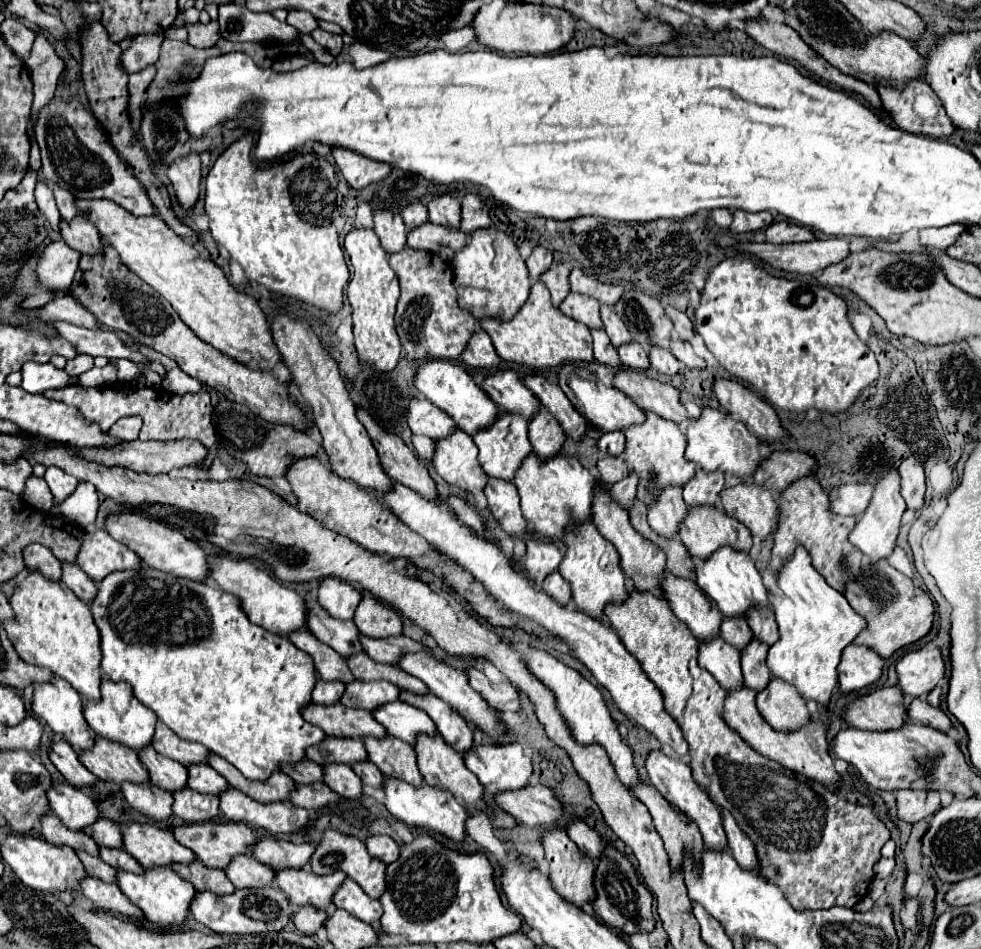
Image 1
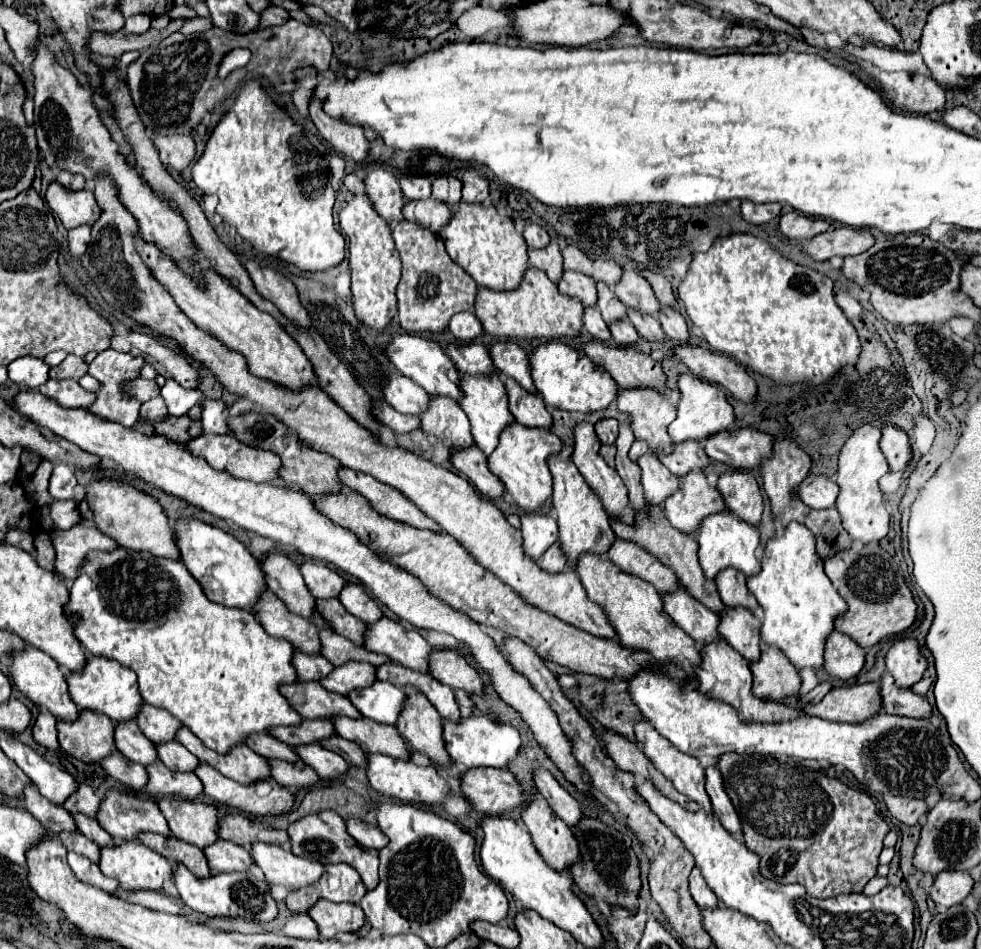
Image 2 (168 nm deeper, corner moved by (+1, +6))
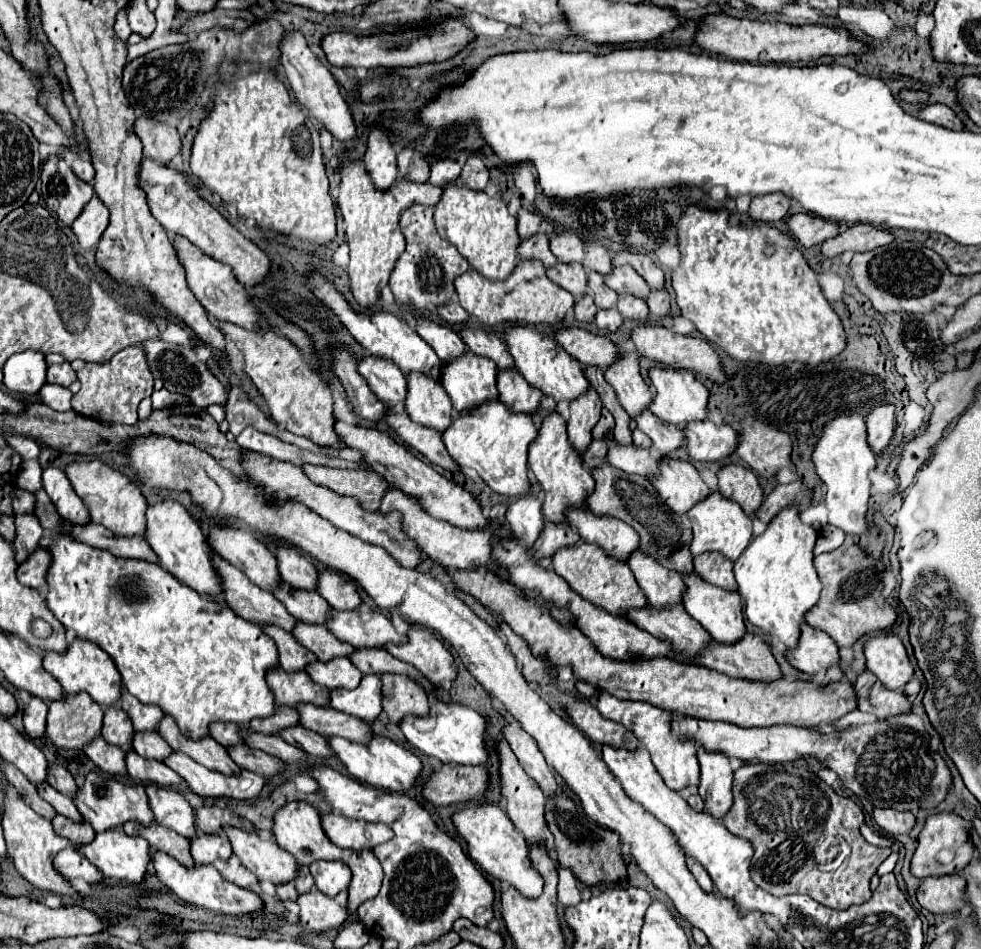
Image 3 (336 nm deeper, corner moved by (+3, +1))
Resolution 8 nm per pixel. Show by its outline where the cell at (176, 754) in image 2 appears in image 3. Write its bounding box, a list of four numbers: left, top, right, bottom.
[133,731,173,761]

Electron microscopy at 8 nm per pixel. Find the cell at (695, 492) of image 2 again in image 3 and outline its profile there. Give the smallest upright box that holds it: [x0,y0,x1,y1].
[651,459,711,515]

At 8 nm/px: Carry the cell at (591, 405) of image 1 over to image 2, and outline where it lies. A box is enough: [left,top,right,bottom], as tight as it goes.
[529,340,617,412]

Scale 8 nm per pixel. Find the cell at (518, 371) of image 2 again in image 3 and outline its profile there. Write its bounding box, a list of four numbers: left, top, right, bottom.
[461,329,515,369]

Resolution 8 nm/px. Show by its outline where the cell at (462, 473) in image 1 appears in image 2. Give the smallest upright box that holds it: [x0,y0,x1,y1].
[419,396,473,448]

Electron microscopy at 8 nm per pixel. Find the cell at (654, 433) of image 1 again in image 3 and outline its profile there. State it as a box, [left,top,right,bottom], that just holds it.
[605,353,653,417]

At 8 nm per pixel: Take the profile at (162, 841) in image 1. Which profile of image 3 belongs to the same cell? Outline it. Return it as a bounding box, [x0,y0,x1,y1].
[73,773,155,833]

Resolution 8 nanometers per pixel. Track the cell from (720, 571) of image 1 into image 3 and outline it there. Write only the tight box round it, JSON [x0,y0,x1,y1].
[687,491,753,561]

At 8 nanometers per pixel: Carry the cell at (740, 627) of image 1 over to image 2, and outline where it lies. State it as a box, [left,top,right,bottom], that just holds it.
[611,504,723,612]

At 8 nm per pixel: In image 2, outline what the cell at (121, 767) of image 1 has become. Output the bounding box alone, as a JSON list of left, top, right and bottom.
[57,710,117,762]

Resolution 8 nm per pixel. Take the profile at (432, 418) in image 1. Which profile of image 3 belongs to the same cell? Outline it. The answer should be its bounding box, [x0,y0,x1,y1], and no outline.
[357,357,407,407]

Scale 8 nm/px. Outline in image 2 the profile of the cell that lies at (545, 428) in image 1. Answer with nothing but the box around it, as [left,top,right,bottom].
[503,378,551,428]

